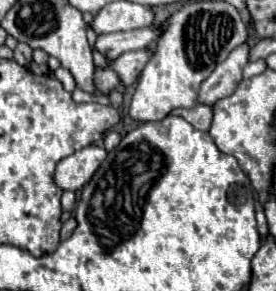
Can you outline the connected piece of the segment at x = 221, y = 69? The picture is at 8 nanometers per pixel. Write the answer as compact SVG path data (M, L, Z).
M243 44L243 46L235 48L227 56L227 60L217 64L217 68L211 72L211 76L201 82L197 102L213 106L217 100L233 94L233 90L237 88L237 84L243 78L241 72L243 72L243 66L247 64L247 54L249 54L249 46Z

